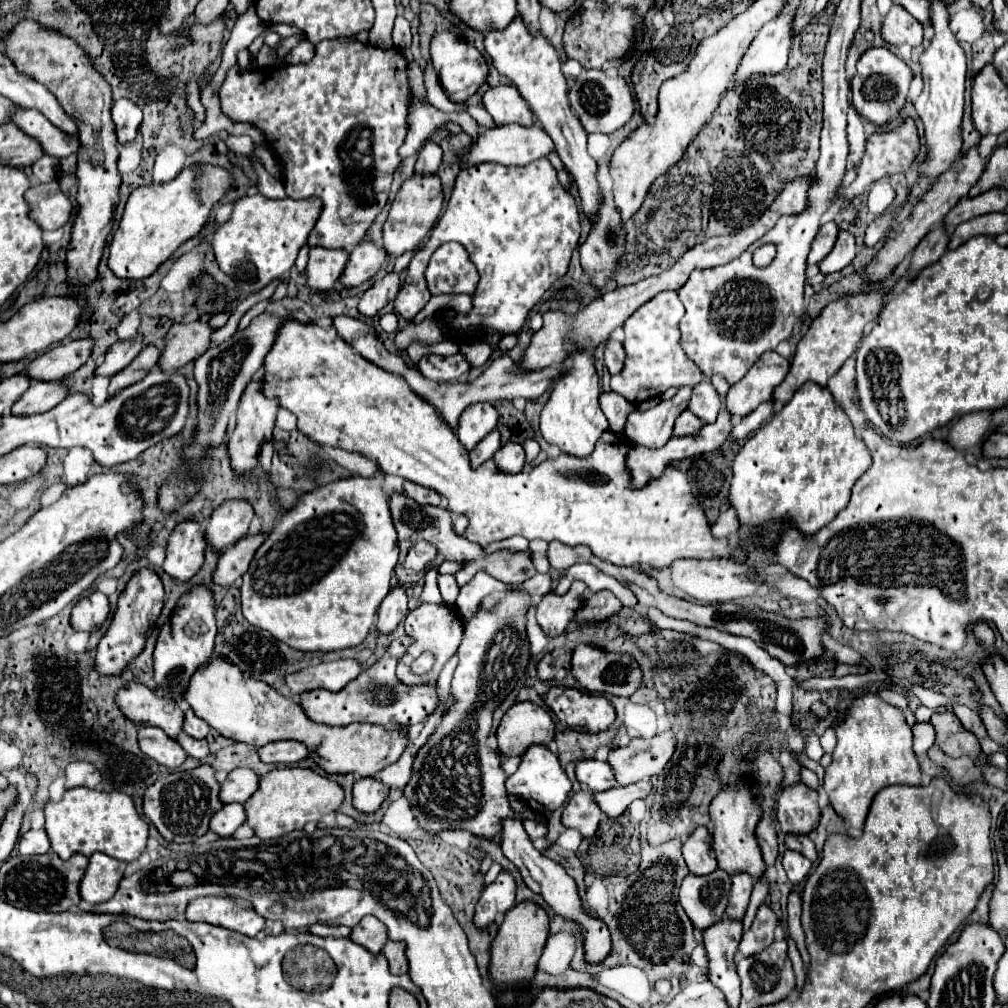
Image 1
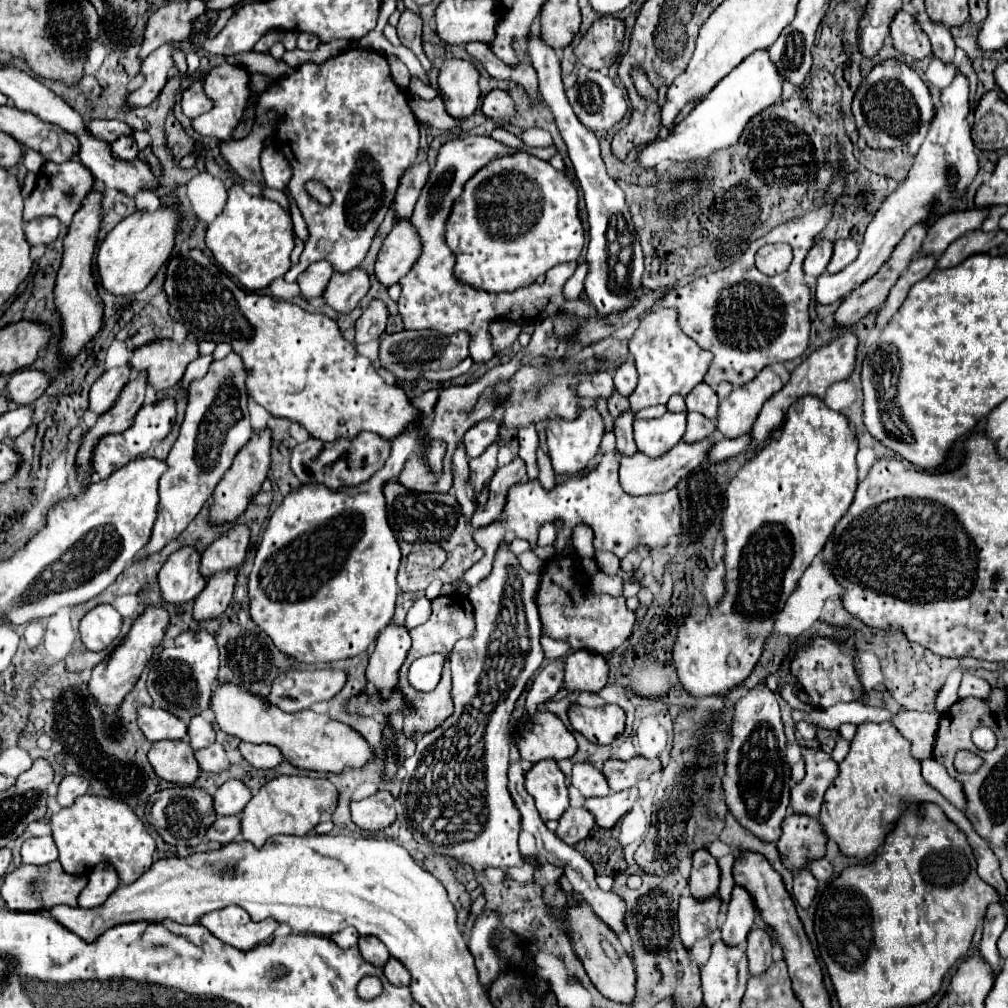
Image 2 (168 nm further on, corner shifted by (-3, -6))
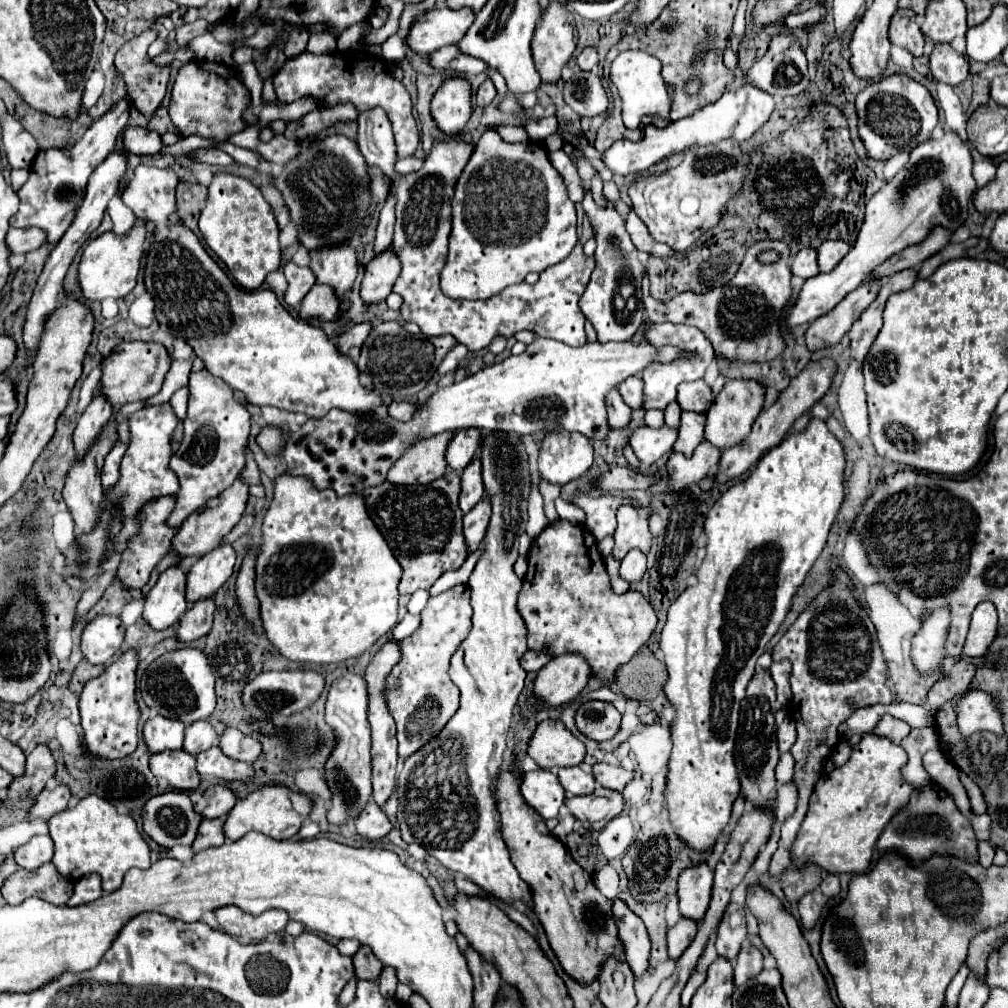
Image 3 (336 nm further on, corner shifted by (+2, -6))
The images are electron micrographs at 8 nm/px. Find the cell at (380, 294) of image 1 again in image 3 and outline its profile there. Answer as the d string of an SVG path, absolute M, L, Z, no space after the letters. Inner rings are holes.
M362 322L362 324L354 324L346 334L342 334L340 338L338 338L338 352L342 352L344 356L348 356L348 358L358 358L358 348L362 346L362 342L366 340L366 334L370 334L370 330L372 330L372 326L370 326L370 322Z

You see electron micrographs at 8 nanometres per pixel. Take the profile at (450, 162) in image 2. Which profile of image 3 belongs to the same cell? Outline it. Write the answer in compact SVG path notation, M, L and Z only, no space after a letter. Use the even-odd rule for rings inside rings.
M372 108L358 116L358 146L368 162L376 166L390 180L390 194L396 198L396 226L392 250L402 262L402 272L394 284L394 292L404 298L400 308L406 322L420 326L426 336L452 334L468 350L486 348L496 336L512 338L520 330L532 330L536 336L554 338L568 346L582 346L586 342L584 314L578 306L590 274L594 270L594 256L586 256L582 242L562 262L546 268L536 284L520 282L508 286L488 300L452 300L440 290L440 272L448 256L450 236L450 204L456 180L460 178L466 162L470 160L472 146L466 142L438 142L428 154L418 172L398 174L394 162L398 158L392 124L382 108Z

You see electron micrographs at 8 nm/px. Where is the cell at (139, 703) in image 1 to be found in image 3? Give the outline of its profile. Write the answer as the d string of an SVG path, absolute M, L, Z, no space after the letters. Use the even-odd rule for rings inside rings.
M150 718L144 724L144 740L152 754L164 750L178 750L184 742L184 724L170 718Z

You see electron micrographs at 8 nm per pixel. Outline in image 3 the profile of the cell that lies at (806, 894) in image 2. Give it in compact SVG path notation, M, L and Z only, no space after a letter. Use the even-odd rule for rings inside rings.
M814 890L814 894L806 894L806 898L802 898L802 902L798 902L800 922L806 930L812 930L816 926L826 904L828 904L828 898L820 890Z

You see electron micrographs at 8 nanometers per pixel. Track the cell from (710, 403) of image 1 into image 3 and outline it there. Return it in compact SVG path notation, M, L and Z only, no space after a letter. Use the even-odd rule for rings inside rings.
M694 380L678 386L678 404L682 410L706 412L714 400L710 386L704 380Z

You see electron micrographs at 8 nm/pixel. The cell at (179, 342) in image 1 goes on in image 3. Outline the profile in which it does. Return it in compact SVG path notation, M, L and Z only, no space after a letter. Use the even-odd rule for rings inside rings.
M122 342L114 346L114 350L102 360L102 378L98 384L98 392L106 396L106 400L112 404L112 408L120 408L128 402L146 400L160 392L164 376L172 364L172 358L168 356L166 348L162 344L154 342Z

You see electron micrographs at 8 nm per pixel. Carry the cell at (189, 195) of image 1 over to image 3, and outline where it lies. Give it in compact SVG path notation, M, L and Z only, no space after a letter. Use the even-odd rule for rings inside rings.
M142 224L134 226L130 232L116 236L114 232L106 232L84 248L80 264L78 264L78 284L82 288L82 296L86 300L102 302L104 298L124 298L136 286L136 276L142 258L142 244L146 238L146 228Z

